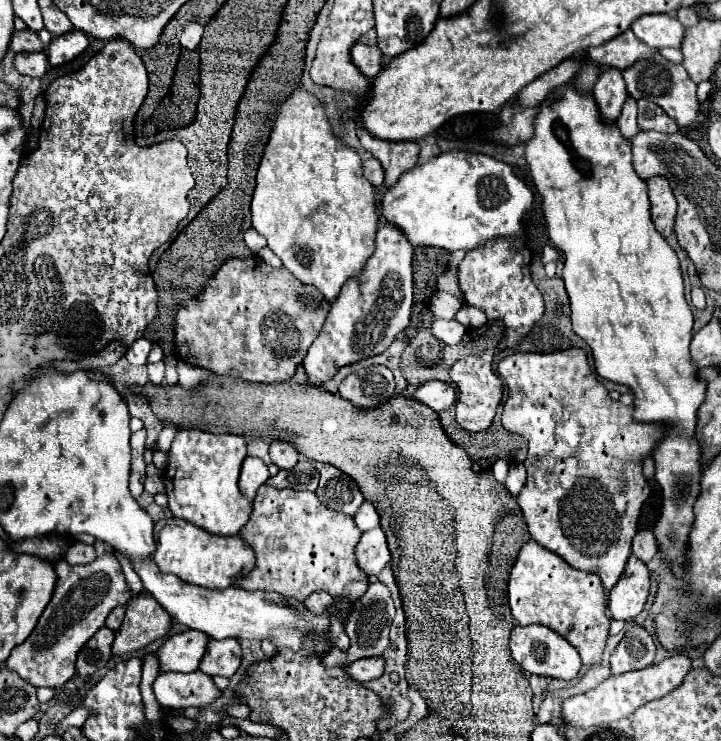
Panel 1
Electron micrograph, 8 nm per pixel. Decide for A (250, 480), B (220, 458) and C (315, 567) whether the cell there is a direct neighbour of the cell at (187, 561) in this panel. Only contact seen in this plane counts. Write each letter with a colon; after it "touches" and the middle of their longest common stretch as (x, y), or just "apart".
A: apart
B: touches (204, 528)
C: touches (254, 555)

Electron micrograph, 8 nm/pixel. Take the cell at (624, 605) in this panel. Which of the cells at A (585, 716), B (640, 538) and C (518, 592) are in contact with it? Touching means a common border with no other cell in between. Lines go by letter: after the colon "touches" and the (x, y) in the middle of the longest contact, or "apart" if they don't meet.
A: apart
B: touches (639, 558)
C: touches (608, 608)

